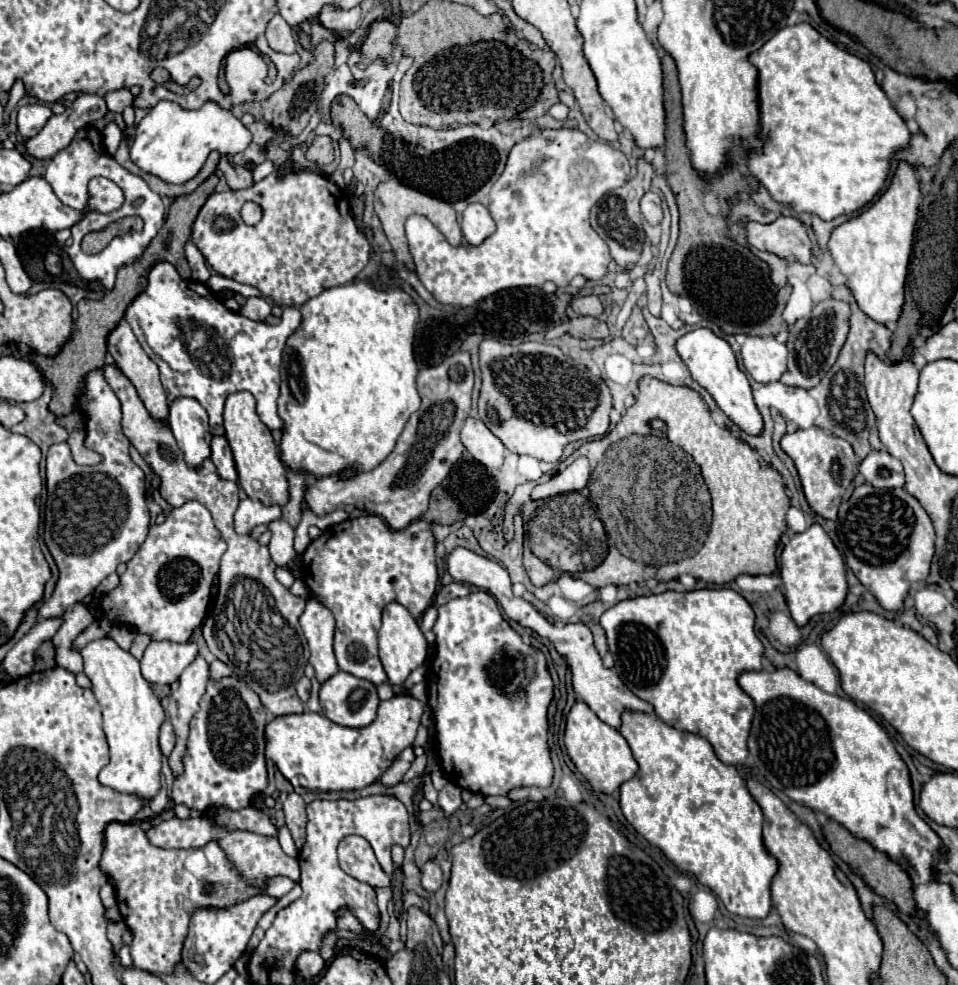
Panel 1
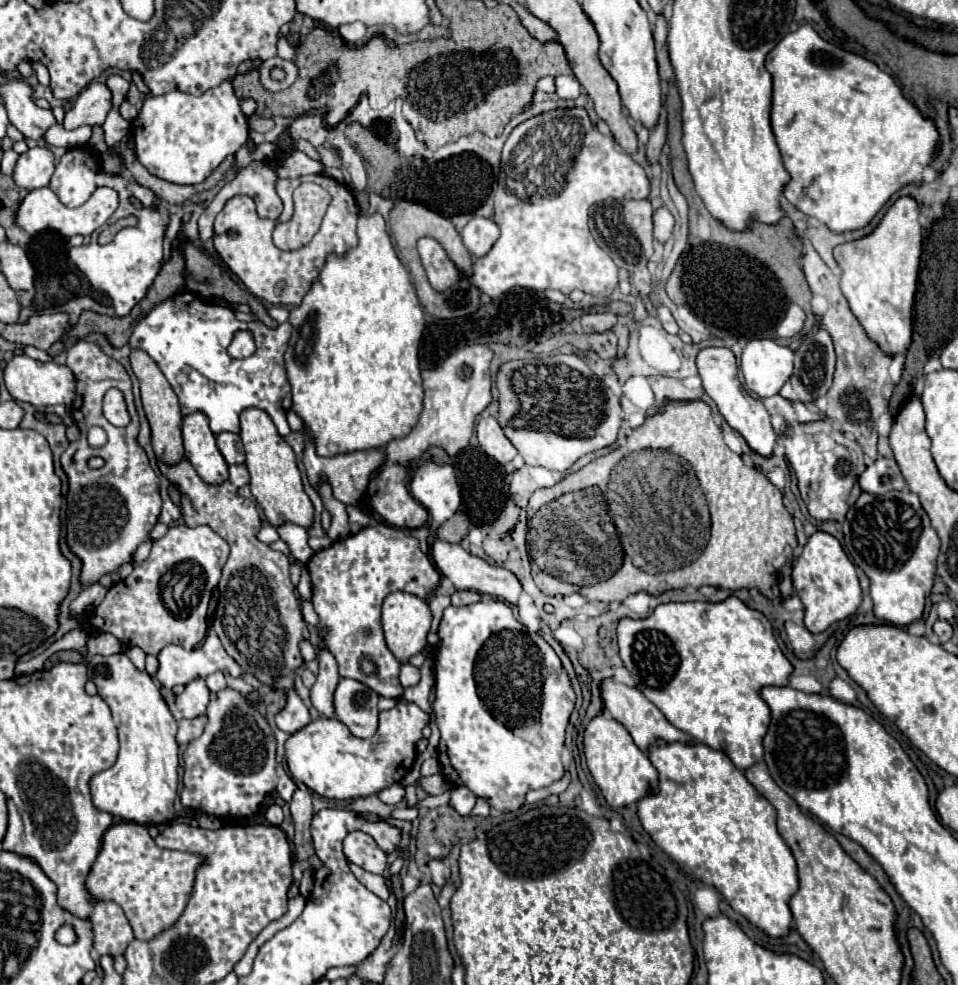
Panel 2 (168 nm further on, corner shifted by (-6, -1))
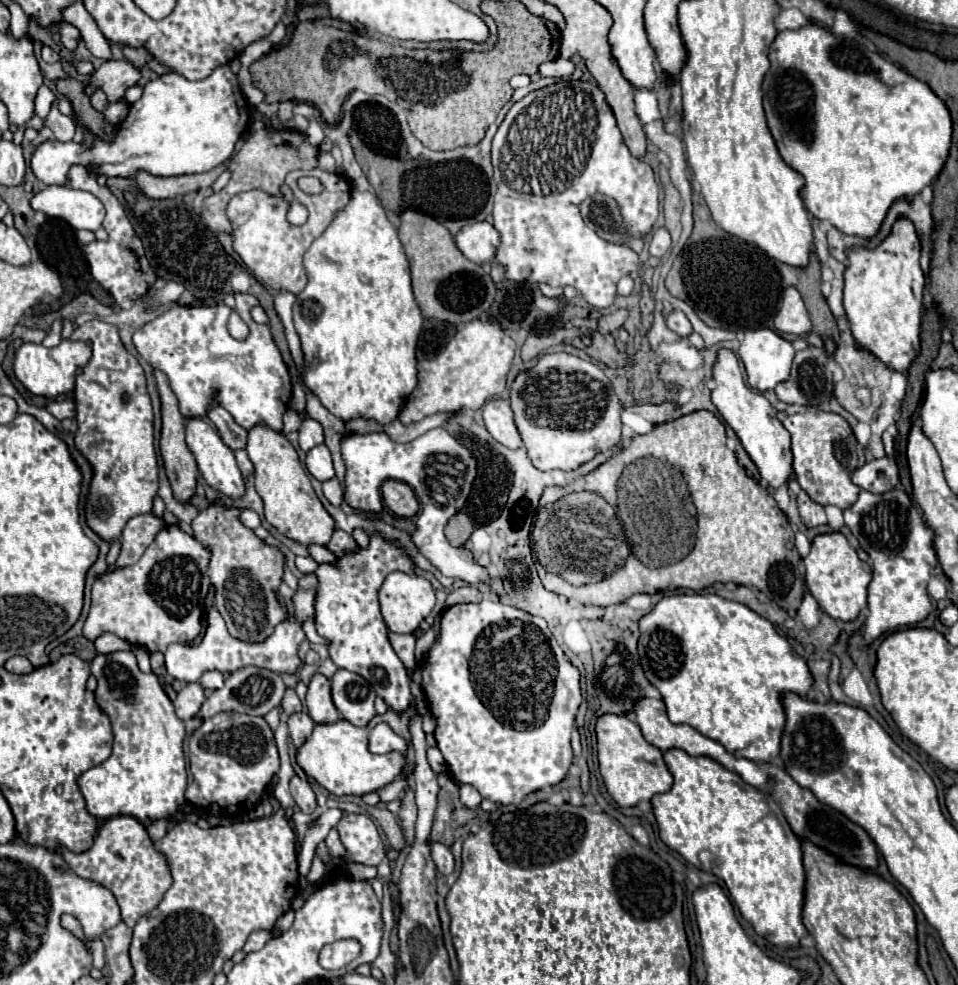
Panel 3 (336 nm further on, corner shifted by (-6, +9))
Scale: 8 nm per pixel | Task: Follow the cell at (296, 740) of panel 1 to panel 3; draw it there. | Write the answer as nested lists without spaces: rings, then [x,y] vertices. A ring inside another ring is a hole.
[[[418,701],[418,703],[410,705],[404,713],[394,713],[392,709],[388,709],[384,715],[376,715],[366,727],[354,727],[352,723],[348,723],[344,719],[340,719],[336,723],[330,723],[330,725],[316,725],[312,735],[308,737],[308,741],[298,749],[296,761],[306,771],[308,777],[312,777],[316,783],[326,787],[334,795],[366,795],[366,793],[374,793],[374,791],[386,787],[388,783],[392,783],[400,775],[406,761],[396,751],[384,753],[384,755],[370,753],[368,751],[368,733],[378,723],[388,723],[392,727],[392,731],[396,731],[398,735],[410,739],[408,719],[410,719],[410,715],[414,711],[424,715],[426,713],[426,703]]]

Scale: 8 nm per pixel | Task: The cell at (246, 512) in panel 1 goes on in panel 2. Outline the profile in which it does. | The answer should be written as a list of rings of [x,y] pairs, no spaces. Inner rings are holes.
[[[282,523],[276,527],[278,535],[282,541],[288,543],[292,555],[304,563],[308,563],[308,559],[312,557],[312,549],[308,547],[308,533],[304,527],[298,527],[294,523]]]

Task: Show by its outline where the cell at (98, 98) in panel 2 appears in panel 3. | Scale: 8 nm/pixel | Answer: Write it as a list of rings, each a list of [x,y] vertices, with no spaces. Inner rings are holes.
[[[110,59],[102,63],[100,69],[90,77],[90,85],[86,87],[86,93],[92,95],[96,87],[100,87],[110,103],[116,103],[124,97],[124,91],[140,81],[138,67],[128,59]]]

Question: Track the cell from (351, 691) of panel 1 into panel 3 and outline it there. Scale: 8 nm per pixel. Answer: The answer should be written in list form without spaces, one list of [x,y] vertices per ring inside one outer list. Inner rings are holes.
[[[338,669],[330,679],[332,701],[342,715],[342,719],[350,721],[356,727],[366,727],[368,721],[376,715],[374,711],[374,687],[360,675]]]

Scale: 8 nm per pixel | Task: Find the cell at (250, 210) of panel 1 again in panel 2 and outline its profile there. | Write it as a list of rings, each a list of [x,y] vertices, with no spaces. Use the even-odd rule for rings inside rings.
[[[252,161],[248,167],[244,167],[242,171],[238,171],[238,175],[236,175],[232,181],[228,181],[228,183],[218,191],[218,195],[210,201],[210,205],[208,205],[208,207],[204,209],[204,213],[200,215],[200,219],[198,219],[200,241],[208,241],[208,239],[214,235],[214,231],[212,231],[214,217],[222,211],[224,203],[226,203],[230,197],[234,197],[234,195],[248,195],[248,197],[252,197],[254,203],[256,203],[256,211],[258,211],[258,215],[276,219],[276,217],[282,213],[282,201],[280,201],[280,197],[276,195],[274,185],[276,185],[276,173],[272,171],[272,165],[266,163],[266,161]]]

